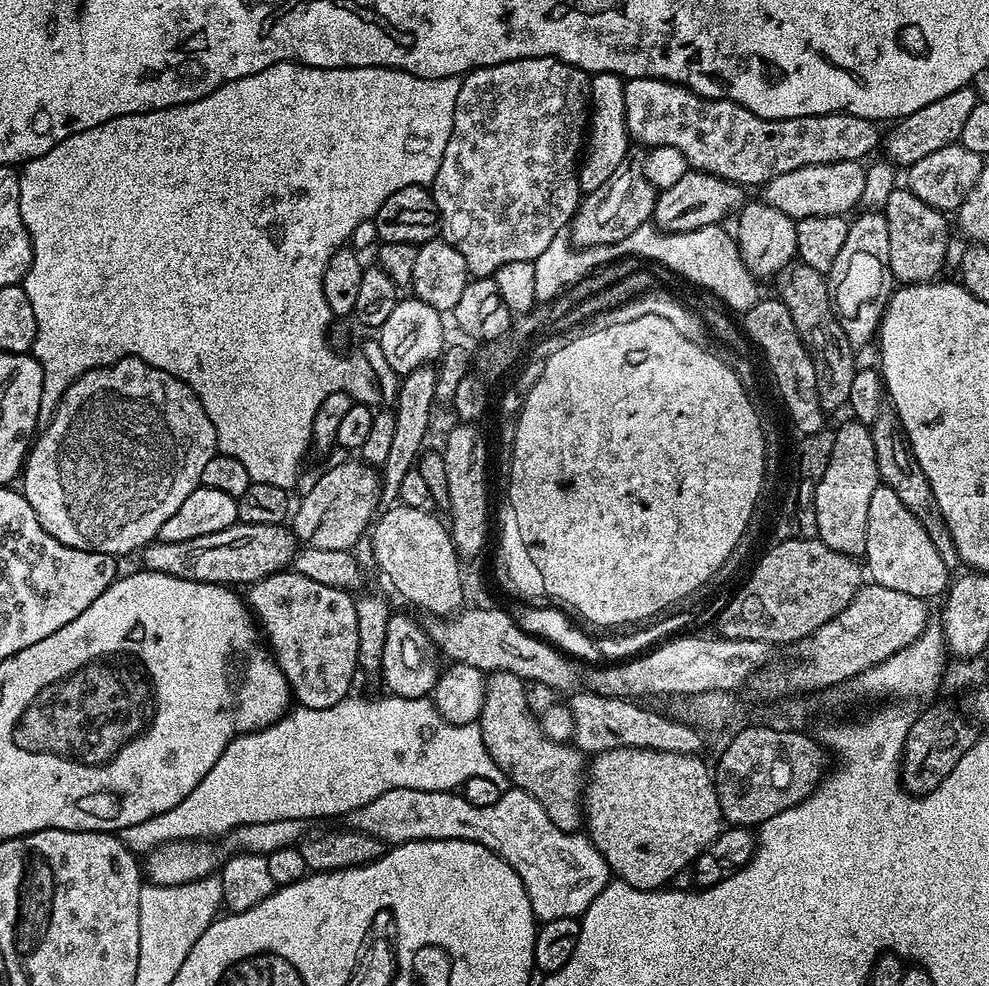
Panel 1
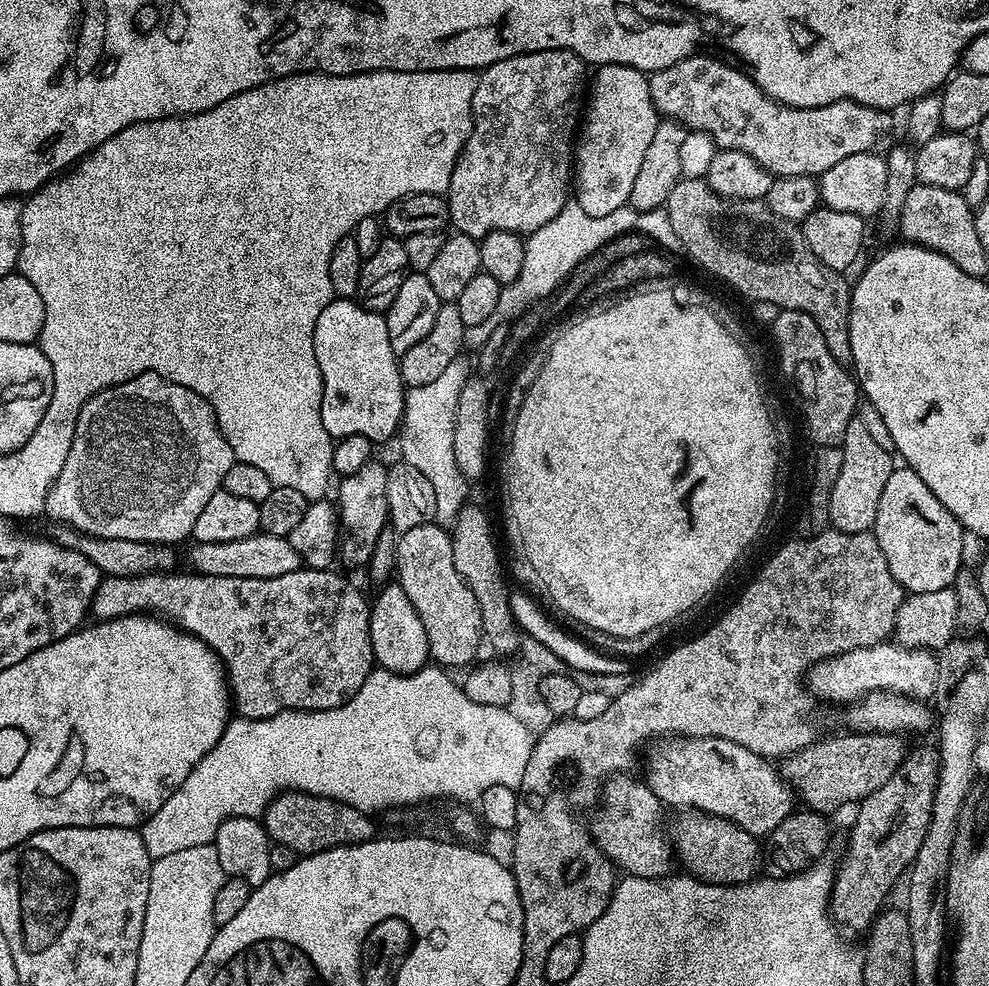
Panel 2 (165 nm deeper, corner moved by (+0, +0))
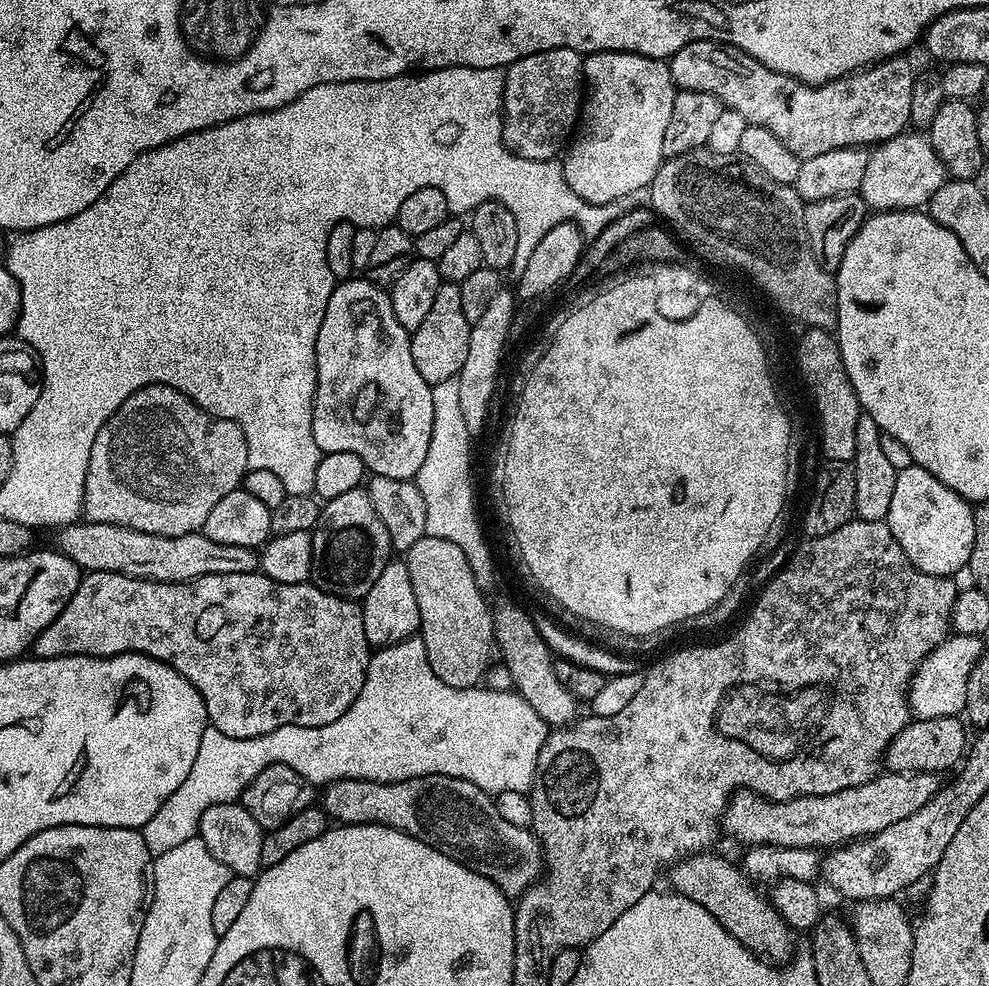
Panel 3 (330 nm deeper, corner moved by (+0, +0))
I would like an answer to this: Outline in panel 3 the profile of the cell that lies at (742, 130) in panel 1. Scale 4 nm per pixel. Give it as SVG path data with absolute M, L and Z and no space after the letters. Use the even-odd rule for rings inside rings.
M699 40L682 46L682 50L670 57L667 66L677 89L714 94L714 98L718 98L724 108L738 110L738 114L742 114L742 118L746 118L749 124L770 130L770 134L774 134L774 138L778 138L786 150L790 150L802 161L814 158L817 154L827 154L829 150L875 146L883 140L901 135L910 124L910 90L914 75L911 62L904 59L908 58L903 55L893 56L891 60L882 60L870 68L861 68L858 72L851 72L848 76L825 84L804 84L793 76L778 74L762 66L758 58L738 50L733 44Z

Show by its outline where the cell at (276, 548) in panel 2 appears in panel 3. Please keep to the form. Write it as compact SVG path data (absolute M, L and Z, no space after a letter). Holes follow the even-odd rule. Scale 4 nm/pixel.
M73 522L65 524L55 533L55 536L55 547L58 551L66 558L72 559L85 573L109 572L132 576L136 580L161 580L163 584L186 584L210 574L250 574L258 568L258 556L253 549L246 546L226 546L222 542L214 542L206 538L203 534L159 536L146 534L142 530L130 530L126 526Z

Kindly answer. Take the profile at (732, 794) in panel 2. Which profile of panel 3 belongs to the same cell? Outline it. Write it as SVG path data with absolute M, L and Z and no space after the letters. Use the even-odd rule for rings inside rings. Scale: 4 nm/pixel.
M889 772L878 774L875 779L863 784L842 790L838 794L826 796L799 796L793 800L767 800L756 792L741 790L732 793L722 817L722 828L744 846L757 844L773 844L779 848L820 849L822 844L836 846L841 842L851 842L857 838L872 836L876 832L886 830L886 826L894 826L894 822L902 822L902 818L910 818L910 814L922 810L926 802L930 802L942 787L942 780L934 772Z

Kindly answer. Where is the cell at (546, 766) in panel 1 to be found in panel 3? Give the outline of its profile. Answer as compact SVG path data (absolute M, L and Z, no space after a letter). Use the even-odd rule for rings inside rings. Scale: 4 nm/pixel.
M709 850L673 864L670 869L671 891L690 898L690 902L698 902L698 906L705 908L736 941L757 956L767 958L777 966L793 959L793 929L788 927L769 899L760 897L756 889L759 887L737 865L736 869L726 857L715 856L714 853Z

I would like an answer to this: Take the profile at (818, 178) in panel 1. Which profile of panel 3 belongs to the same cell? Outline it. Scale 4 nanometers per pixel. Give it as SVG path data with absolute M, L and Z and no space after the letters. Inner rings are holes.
M908 130L899 136L883 140L871 149L866 164L866 175L858 195L869 209L878 212L920 210L946 179L944 164L938 158L927 135Z

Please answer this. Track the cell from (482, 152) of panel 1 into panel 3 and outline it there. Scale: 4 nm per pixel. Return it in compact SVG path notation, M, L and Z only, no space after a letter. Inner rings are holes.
M569 48L530 54L508 65L504 72L502 109L504 145L527 160L553 159L577 127L585 92L584 61L581 53Z

